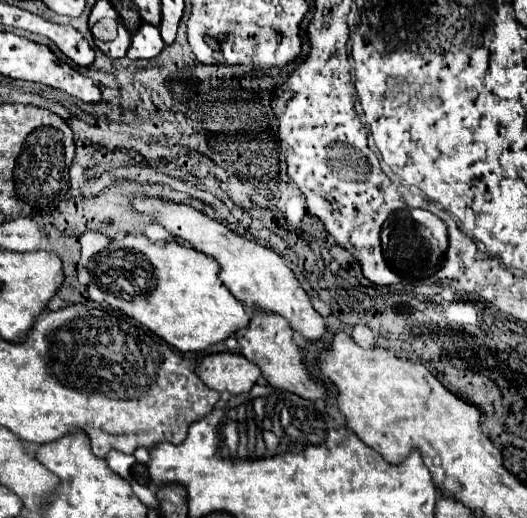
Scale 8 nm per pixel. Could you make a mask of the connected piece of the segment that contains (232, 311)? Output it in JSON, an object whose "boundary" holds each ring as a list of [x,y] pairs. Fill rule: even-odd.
{"boundary":[[[127,234],[119,242],[111,242],[105,250],[93,256],[91,262],[91,282],[87,286],[89,298],[103,308],[115,308],[123,314],[135,318],[143,326],[147,326],[153,334],[175,346],[179,352],[197,352],[205,350],[207,346],[225,340],[239,328],[249,324],[249,312],[235,296],[223,286],[217,276],[219,266],[213,258],[185,248],[177,242],[151,242],[145,236],[131,236]]]}

